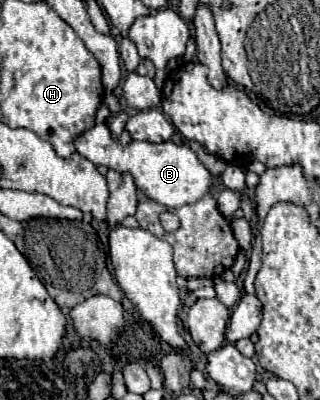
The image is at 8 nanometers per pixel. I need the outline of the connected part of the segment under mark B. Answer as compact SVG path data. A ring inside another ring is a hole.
M97 124L93 130L83 132L75 138L75 148L81 156L85 156L95 166L107 166L117 170L119 174L131 174L135 186L151 200L159 202L161 206L175 210L185 204L197 202L213 184L211 172L201 164L197 154L187 146L177 146L175 142L135 142L121 144L111 136L107 124Z

